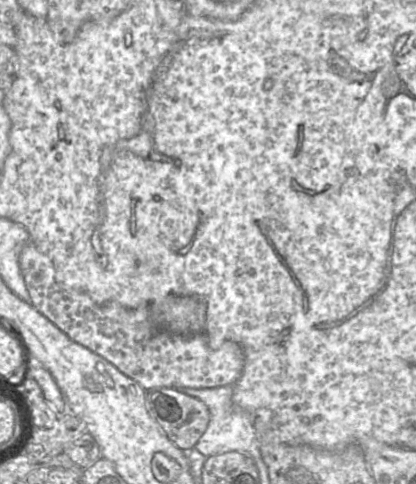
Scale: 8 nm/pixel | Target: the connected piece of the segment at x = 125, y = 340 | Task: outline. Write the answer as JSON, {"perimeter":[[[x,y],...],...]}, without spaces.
{"perimeter":[[[31,241],[22,250],[19,265],[31,304],[71,340],[105,358],[143,389],[215,388],[231,386],[239,378],[244,364],[239,344],[159,331],[147,320],[146,312],[132,311],[117,302],[96,304],[85,291],[60,284],[50,258]]]}

